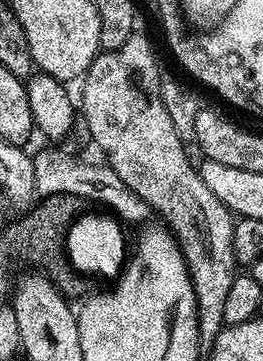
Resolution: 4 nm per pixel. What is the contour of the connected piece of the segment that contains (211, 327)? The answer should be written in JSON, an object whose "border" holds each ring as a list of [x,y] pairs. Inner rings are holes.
{"border":[[[134,31],[127,39],[127,43],[123,43],[118,49],[107,49],[98,52],[97,58],[91,63],[91,67],[86,71],[81,85],[81,101],[79,97],[79,113],[85,116],[85,125],[89,128],[89,133],[93,136],[93,141],[99,148],[105,152],[104,160],[107,162],[108,168],[115,171],[115,175],[119,175],[119,179],[123,179],[123,183],[127,183],[127,187],[131,191],[135,191],[135,195],[139,195],[139,199],[145,201],[146,206],[150,210],[153,209],[162,217],[164,224],[170,233],[177,238],[177,243],[181,247],[181,253],[185,256],[185,266],[189,269],[189,277],[193,280],[193,290],[195,291],[195,299],[197,300],[197,326],[199,327],[199,335],[202,342],[212,343],[212,341],[220,335],[225,320],[223,319],[223,306],[227,299],[227,291],[231,287],[235,274],[238,272],[239,266],[235,259],[235,251],[233,250],[233,226],[235,224],[234,214],[230,213],[229,208],[223,203],[219,203],[219,199],[215,199],[215,191],[207,188],[207,183],[203,183],[198,166],[189,162],[189,157],[185,154],[187,149],[186,142],[176,133],[175,125],[171,121],[171,116],[164,109],[163,99],[161,98],[161,85],[163,75],[161,69],[157,66],[157,57],[153,54],[153,45],[147,38],[141,34],[141,31]]]}

